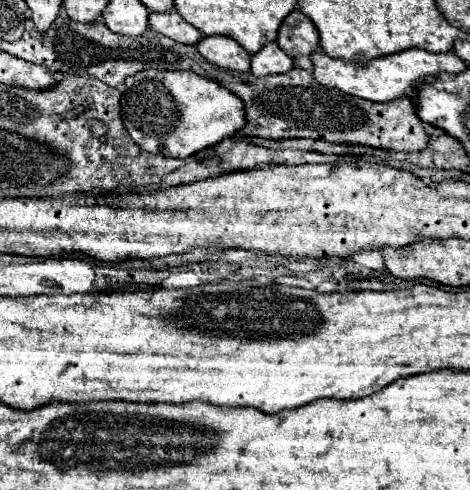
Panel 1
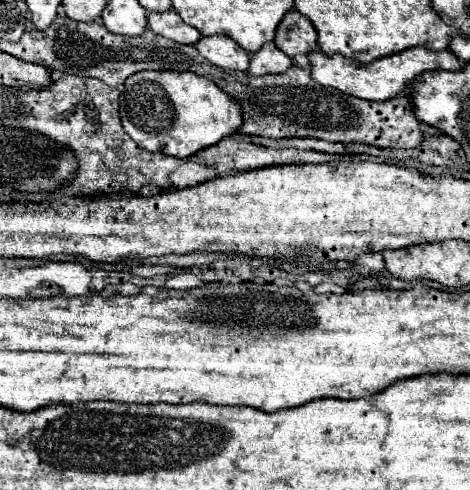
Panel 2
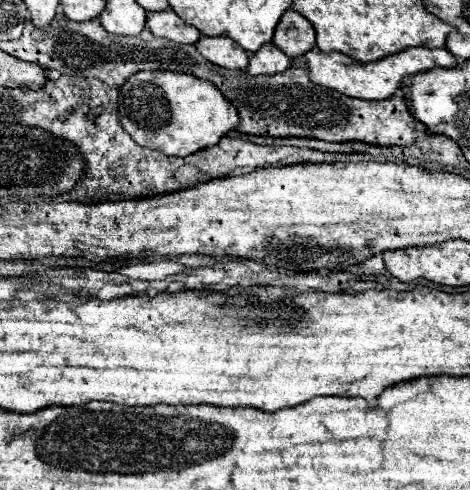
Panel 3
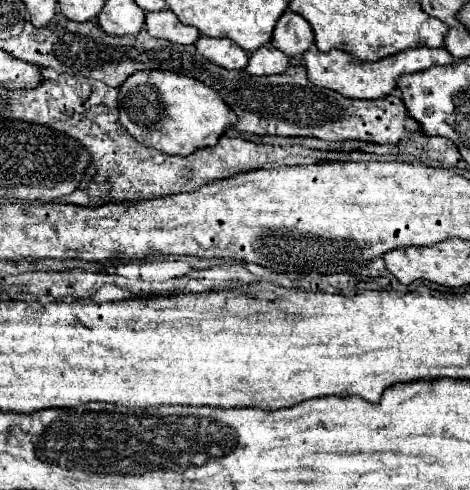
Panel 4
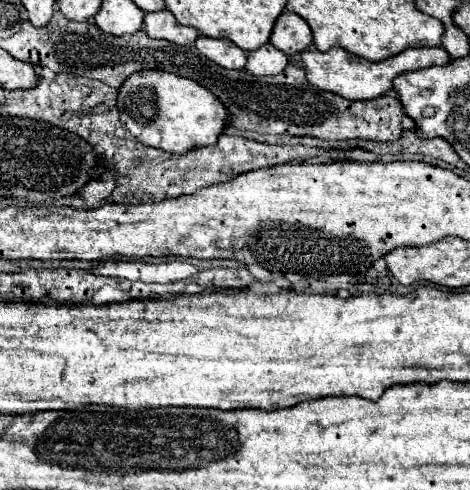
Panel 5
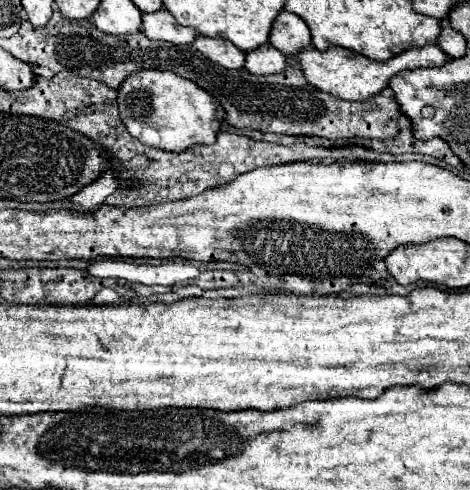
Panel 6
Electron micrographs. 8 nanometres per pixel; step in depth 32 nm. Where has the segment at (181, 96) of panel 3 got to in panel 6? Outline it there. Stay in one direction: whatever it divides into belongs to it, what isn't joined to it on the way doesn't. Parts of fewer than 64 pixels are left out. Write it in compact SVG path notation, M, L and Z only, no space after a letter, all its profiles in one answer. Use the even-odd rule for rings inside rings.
M140 70L130 74L118 88L120 118L136 140L146 146L162 148L168 152L182 152L194 144L212 144L220 130L222 114L220 104L202 88L172 72Z

